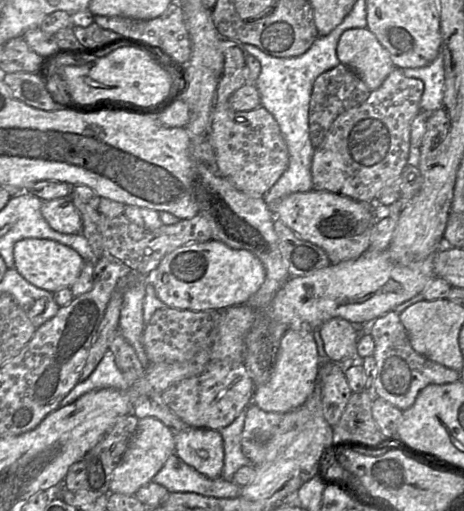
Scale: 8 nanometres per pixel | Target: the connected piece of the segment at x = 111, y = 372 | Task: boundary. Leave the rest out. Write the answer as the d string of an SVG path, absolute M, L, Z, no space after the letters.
M110 349L105 353L93 373L86 380L79 381L65 396L61 402L61 406L75 402L82 395L90 391L106 388L129 389L128 382L117 367L114 354Z

